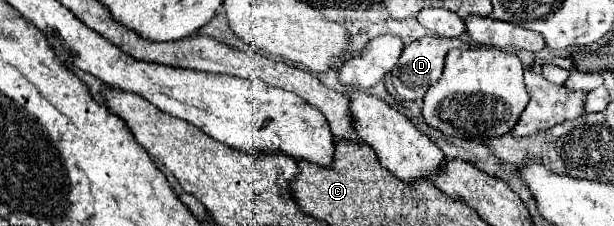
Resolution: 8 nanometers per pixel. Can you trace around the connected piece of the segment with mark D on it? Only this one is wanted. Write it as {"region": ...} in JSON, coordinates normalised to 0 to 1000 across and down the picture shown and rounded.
{"region":[[[694,155],[668,199],[658,208],[645,296],[638,305],[638,358],[642,358],[642,394],[648,403],[648,420],[655,438],[687,438],[691,412],[707,376],[713,367],[713,350],[720,341],[720,305],[723,305],[723,261],[726,261],[726,235],[733,217],[739,212],[761,212],[762,190],[749,181],[749,173],[720,173],[720,164],[710,164],[710,155]]]}

